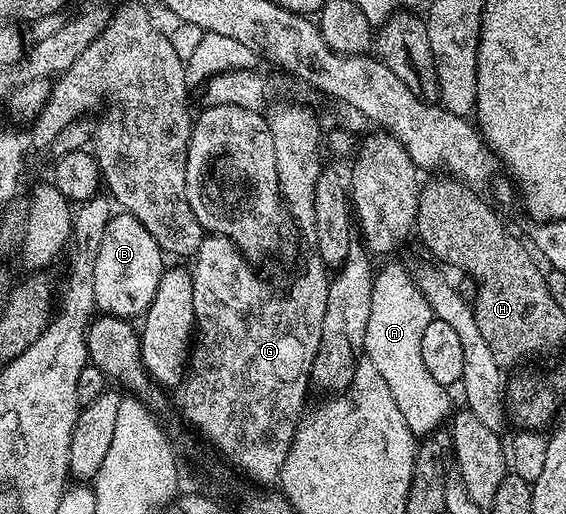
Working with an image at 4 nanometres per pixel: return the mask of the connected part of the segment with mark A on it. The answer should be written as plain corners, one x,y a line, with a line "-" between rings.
387,264
375,274
373,306
369,306
369,326
365,330
366,359
377,366
381,378
397,401
397,410
405,417
405,426
417,438
426,438
452,415
451,400
444,381
429,375
429,366
421,358
421,334
433,322
431,306
419,289
416,277
399,264

